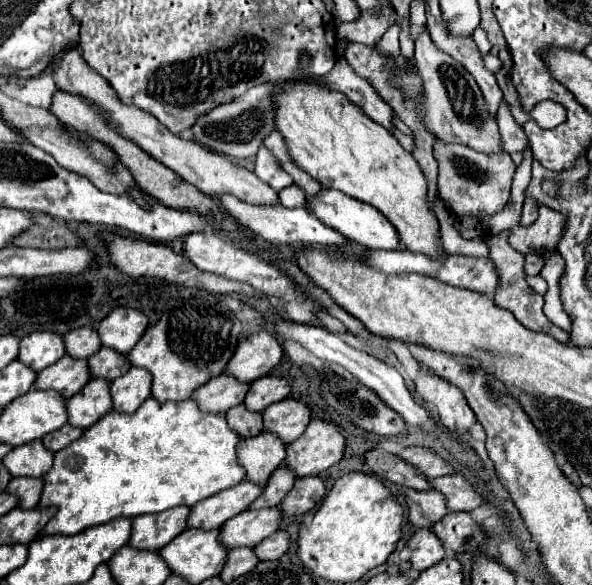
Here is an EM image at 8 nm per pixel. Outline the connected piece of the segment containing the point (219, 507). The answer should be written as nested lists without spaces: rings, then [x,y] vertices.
[[[244,479],[236,487],[220,491],[220,495],[212,495],[212,499],[196,503],[188,517],[188,527],[198,527],[206,531],[222,527],[222,523],[226,523],[234,515],[246,511],[260,497],[260,491],[264,491],[264,485]]]

